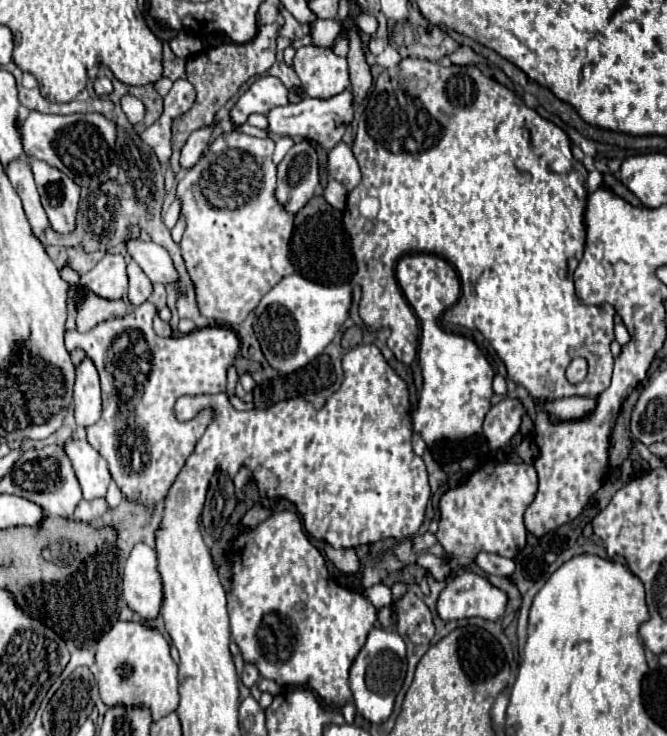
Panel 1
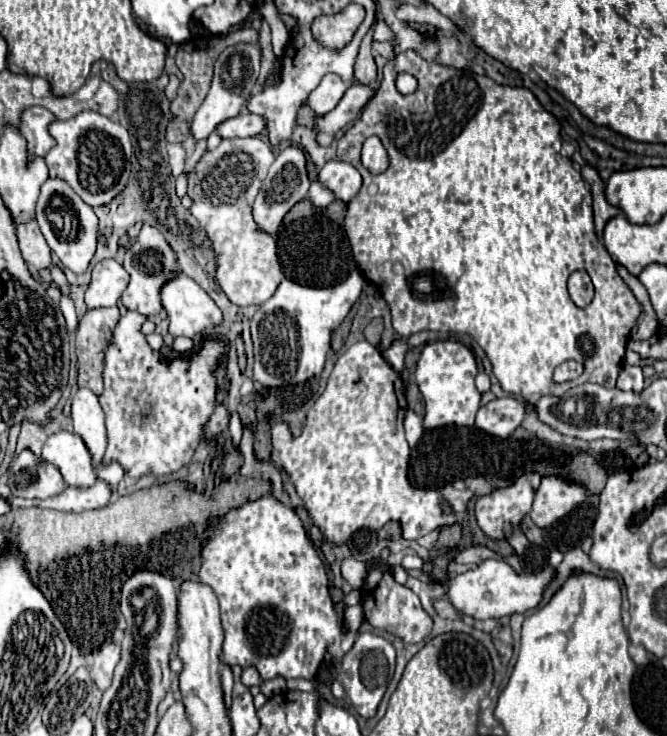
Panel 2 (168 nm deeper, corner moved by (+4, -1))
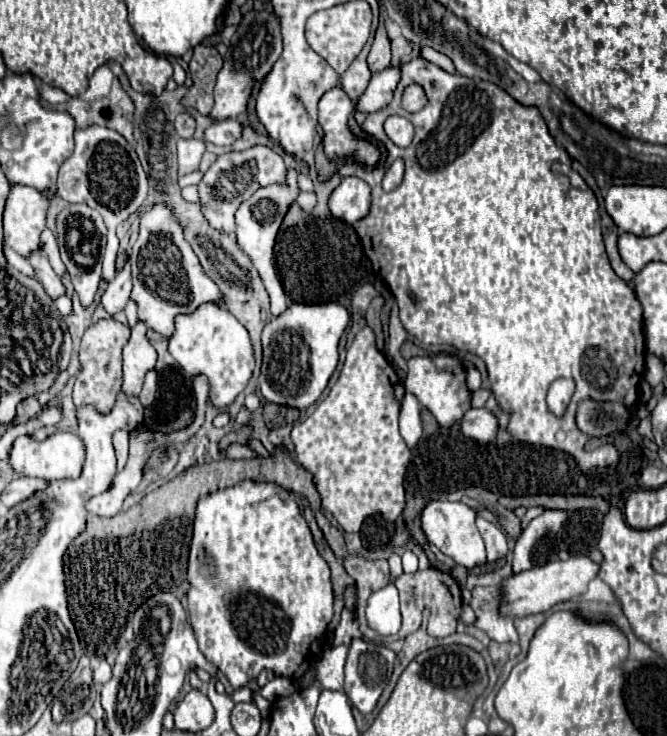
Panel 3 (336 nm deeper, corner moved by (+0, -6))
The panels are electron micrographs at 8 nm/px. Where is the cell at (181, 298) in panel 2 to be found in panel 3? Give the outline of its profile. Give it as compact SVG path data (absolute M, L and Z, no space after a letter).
M202 304L202 308L196 308L190 314L176 316L176 330L174 330L174 336L170 336L168 352L178 360L178 364L184 368L184 372L188 376L198 374L198 372L206 374L208 382L210 382L212 402L216 406L224 406L224 408L230 402L234 402L234 398L244 390L244 386L248 384L252 370L254 370L254 352L252 352L252 344L250 344L250 336L246 332L246 328L220 304Z

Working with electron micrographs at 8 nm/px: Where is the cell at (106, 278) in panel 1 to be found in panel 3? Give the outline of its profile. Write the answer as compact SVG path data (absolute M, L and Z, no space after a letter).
M126 264L120 272L116 272L116 278L106 286L100 304L110 316L114 316L118 310L126 306L126 302L130 300L130 292L132 292L132 278L130 278L130 266Z

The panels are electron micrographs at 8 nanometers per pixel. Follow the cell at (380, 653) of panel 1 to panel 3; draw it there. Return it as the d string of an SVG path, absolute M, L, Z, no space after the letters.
M352 640L348 658L346 658L346 668L344 668L344 672L346 672L344 692L362 714L370 714L376 708L378 698L392 676L394 660L396 660L396 654L386 646L378 646L378 644L366 642L366 640Z

